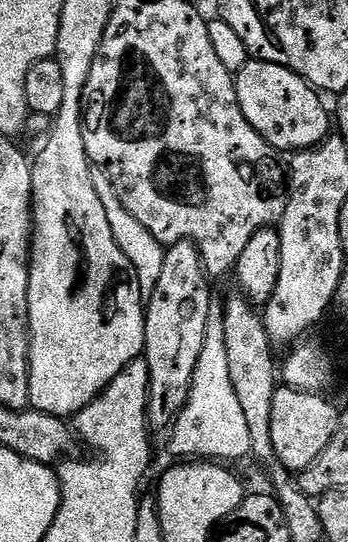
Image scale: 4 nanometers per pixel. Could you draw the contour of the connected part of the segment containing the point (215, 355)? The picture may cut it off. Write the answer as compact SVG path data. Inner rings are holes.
M213 296L210 300L209 318L206 324L205 343L202 344L201 358L197 362L193 374L192 386L183 410L174 423L174 431L180 437L180 446L188 450L193 446L196 450L208 450L207 457L212 460L228 460L224 458L248 458L251 455L250 431L242 407L238 404L238 395L234 392L234 384L230 384L230 372L226 369L226 328L224 327L225 299Z

